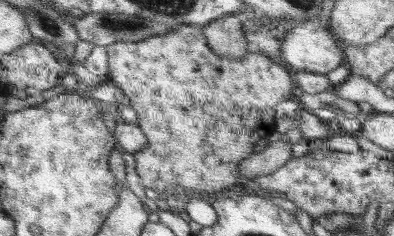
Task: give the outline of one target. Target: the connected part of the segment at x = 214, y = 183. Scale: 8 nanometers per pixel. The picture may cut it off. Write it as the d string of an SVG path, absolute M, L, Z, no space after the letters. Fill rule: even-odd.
M183 25L181 27L177 27L176 29L173 29L172 31L166 32L165 34L158 34L155 36L147 37L145 40L140 40L137 42L114 42L113 44L110 44L109 46L105 47L105 50L107 50L107 63L108 64L108 75L111 83L115 83L115 86L117 88L121 89L123 91L123 94L129 98L129 105L135 109L135 112L137 113L137 125L139 126L139 129L143 131L145 134L145 137L147 137L147 145L146 147L141 148L140 151L134 152L133 156L135 159L135 170L137 174L140 176L142 180L142 185L145 189L151 189L159 192L161 195L167 195L168 193L173 193L174 191L171 188L174 188L175 191L179 191L181 189L183 190L190 190L191 192L198 192L201 194L204 194L206 196L219 196L219 195L225 195L226 193L233 194L234 191L238 191L238 189L242 186L242 174L238 171L238 166L240 165L240 162L242 160L245 160L249 155L251 155L254 151L253 148L255 148L255 145L257 141L263 138L267 138L270 136L276 129L276 117L275 117L275 107L277 104L281 102L285 102L291 99L296 99L297 95L294 93L296 90L295 82L293 81L292 73L289 72L285 66L280 63L277 59L272 59L268 57L267 55L264 55L259 50L256 50L252 48L249 52L247 52L247 56L243 56L243 58L239 58L239 60L233 60L233 58L227 58L227 57L221 57L215 55L213 52L211 52L212 48L207 45L206 36L204 35L203 28L199 28L198 25Z

